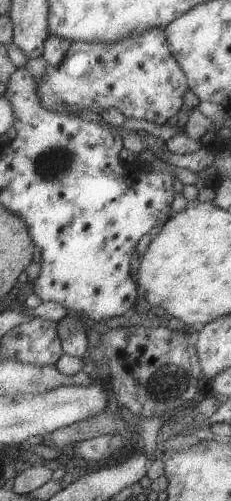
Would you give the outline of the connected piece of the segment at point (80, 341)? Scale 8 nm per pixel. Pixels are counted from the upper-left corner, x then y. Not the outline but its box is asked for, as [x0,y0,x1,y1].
[56,315,87,359]

